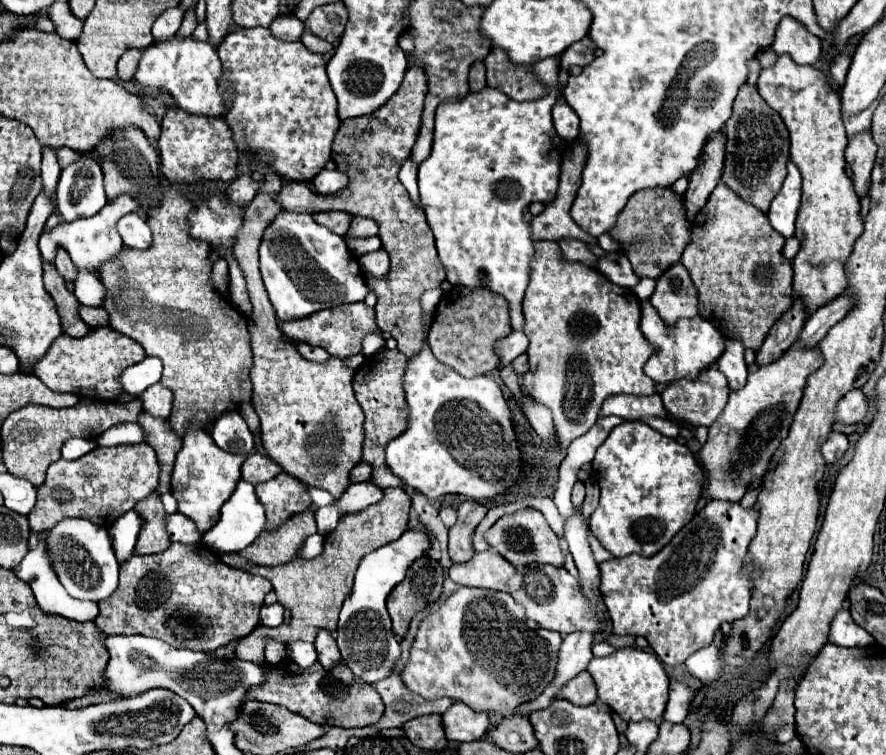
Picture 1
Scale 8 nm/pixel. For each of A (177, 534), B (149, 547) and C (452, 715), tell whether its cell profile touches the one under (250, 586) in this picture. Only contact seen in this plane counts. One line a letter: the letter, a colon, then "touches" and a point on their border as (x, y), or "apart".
A: touches (185, 543)
B: touches (154, 553)
C: apart

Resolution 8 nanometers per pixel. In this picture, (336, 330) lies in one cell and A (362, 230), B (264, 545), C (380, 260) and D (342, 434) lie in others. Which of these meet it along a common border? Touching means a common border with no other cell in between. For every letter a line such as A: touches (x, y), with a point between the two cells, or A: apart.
A: apart
B: apart
C: apart
D: touches (282, 332)

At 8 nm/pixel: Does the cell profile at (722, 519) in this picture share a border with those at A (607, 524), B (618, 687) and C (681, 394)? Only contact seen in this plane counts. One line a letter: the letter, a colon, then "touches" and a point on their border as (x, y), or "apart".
A: touches (658, 550)
B: touches (656, 655)
C: apart

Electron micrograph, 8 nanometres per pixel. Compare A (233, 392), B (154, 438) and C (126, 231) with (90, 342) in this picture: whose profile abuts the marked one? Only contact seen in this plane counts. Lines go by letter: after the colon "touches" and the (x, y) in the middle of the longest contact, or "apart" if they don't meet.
A: touches (130, 337)
B: apart
C: apart

